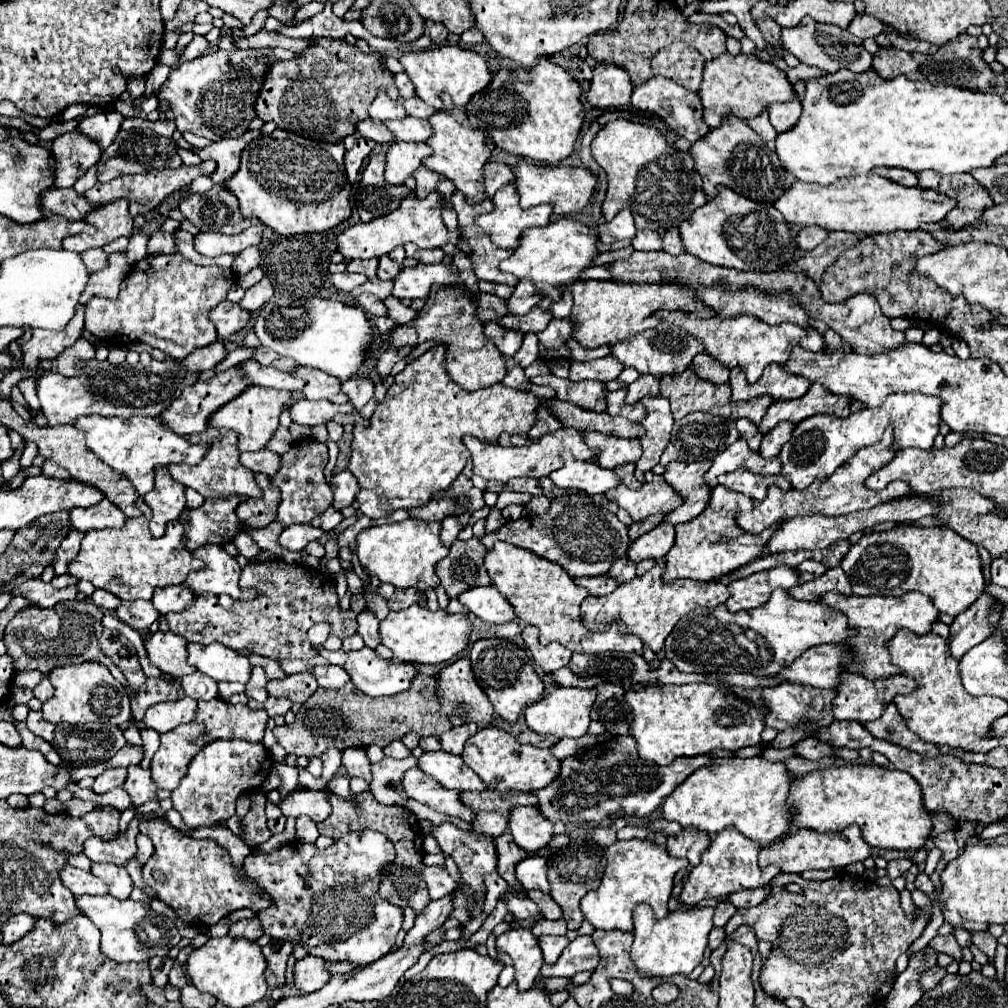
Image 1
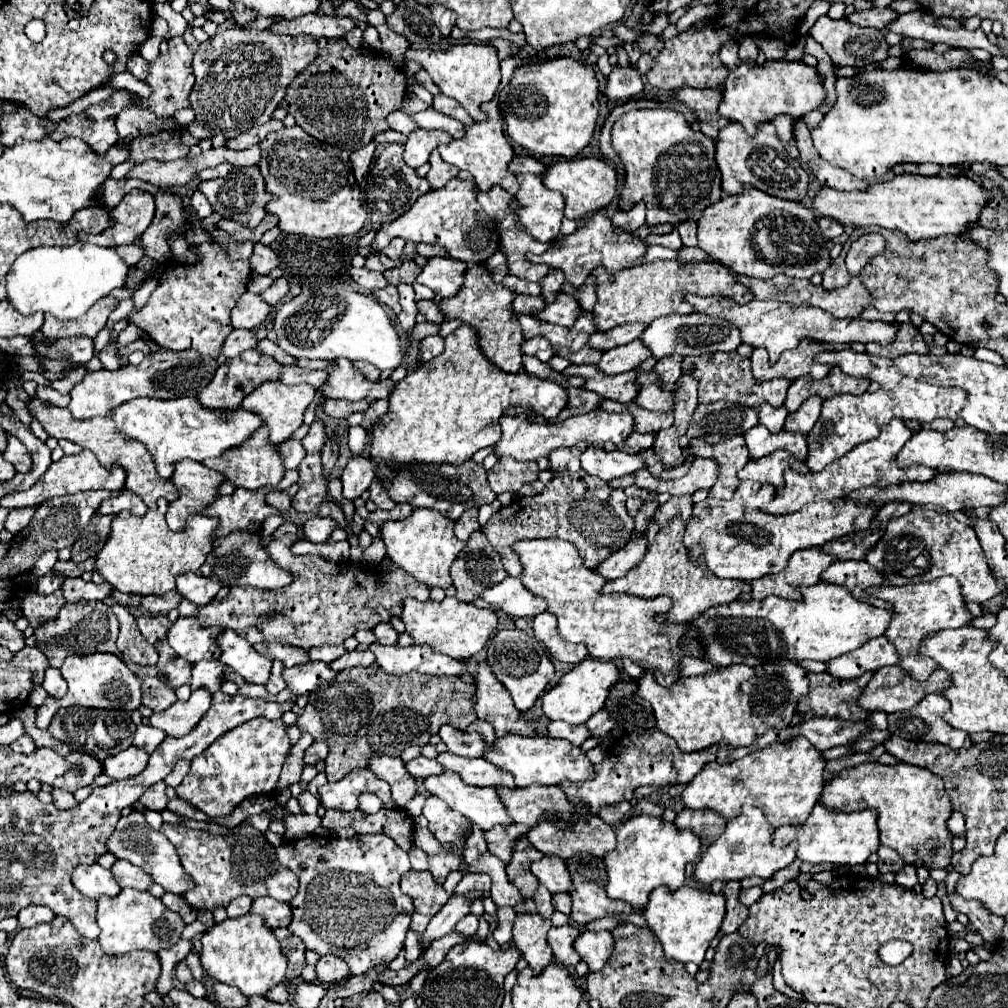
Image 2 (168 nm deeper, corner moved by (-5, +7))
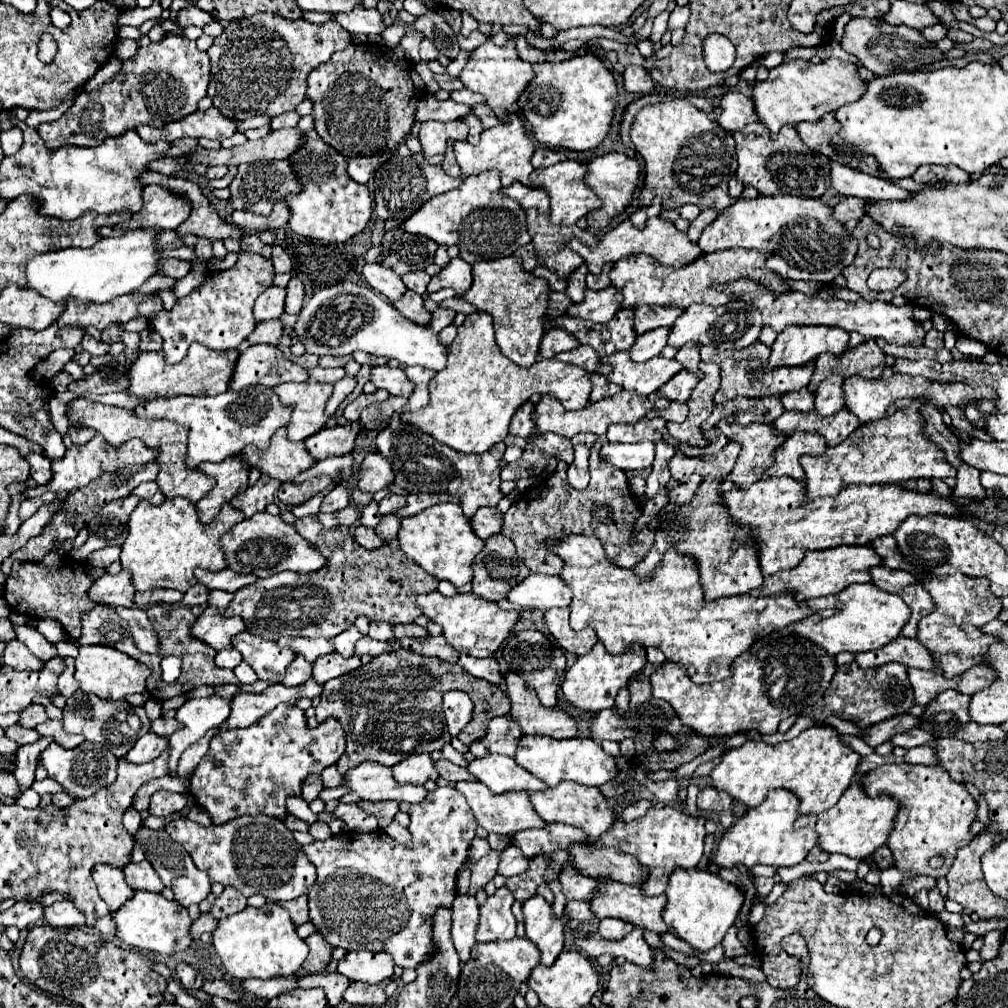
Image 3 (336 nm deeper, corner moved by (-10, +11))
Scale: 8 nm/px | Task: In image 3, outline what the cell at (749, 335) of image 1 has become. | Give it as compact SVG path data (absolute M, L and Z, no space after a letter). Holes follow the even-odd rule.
M740 278L732 284L722 284L716 286L718 292L734 292L742 300L752 302L756 308L760 308L764 326L772 326L776 332L782 332L786 326L838 326L848 332L858 332L866 340L870 338L882 338L890 344L898 346L920 346L924 344L926 330L922 328L920 322L914 320L912 316L912 306L894 306L890 302L866 302L866 300L856 300L856 302L844 302L844 300L822 300L822 298L812 298L802 292L782 292L776 294L764 284L754 284L748 278Z

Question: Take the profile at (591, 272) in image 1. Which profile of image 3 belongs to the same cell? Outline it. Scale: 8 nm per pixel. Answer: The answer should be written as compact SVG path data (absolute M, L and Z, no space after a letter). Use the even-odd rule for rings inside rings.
M780 194L758 196L756 200L740 198L702 232L698 246L704 252L730 248L760 250L768 254L768 268L776 270L782 278L830 284L856 258L858 242L850 236L846 226L832 218L832 208L822 200Z

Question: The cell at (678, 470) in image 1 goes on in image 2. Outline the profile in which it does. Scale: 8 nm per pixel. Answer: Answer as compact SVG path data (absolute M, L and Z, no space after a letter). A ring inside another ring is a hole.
M743 436L729 438L719 444L691 444L689 452L693 456L715 458L715 462L719 462L719 478L717 484L709 490L709 498L717 498L717 500L731 498L739 484L737 472L749 460L749 452L743 442Z

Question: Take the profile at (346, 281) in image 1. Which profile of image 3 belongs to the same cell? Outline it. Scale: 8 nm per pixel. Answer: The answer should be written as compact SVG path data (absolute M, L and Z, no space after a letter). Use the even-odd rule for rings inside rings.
M366 264L364 278L376 292L384 294L388 302L396 302L400 300L400 296L404 296L406 286L400 280L400 276L382 264Z

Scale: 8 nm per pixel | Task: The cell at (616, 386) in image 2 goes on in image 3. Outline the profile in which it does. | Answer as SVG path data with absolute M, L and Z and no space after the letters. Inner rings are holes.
M628 352L612 354L608 358L602 358L602 362L614 366L614 372L608 376L610 382L620 384L626 390L634 390L638 394L656 392L662 384L666 384L674 374L684 368L680 362L662 356L656 356L644 364L630 362Z

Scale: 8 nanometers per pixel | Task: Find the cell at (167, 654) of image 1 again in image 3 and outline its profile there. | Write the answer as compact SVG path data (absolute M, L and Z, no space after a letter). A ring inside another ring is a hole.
M208 606L192 626L192 636L210 644L214 650L222 650L222 648L232 648L232 638L244 630L246 626L242 618L236 616L228 618L220 614L218 608Z

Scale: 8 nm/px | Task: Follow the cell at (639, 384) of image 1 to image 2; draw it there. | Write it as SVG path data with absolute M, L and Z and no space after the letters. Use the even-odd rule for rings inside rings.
M673 354L673 356L667 356L667 358L661 358L657 364L655 364L655 368L653 368L653 372L657 374L657 382L659 382L659 386L661 388L675 388L675 382L677 382L677 378L681 376L681 356L677 356L677 354Z

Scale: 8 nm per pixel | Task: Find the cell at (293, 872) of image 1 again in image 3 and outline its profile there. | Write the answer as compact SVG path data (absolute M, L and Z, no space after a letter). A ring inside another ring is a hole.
M438 786L422 802L410 806L410 844L394 842L386 832L370 834L344 832L330 836L324 842L304 846L304 854L316 866L318 880L308 892L310 918L334 948L346 950L384 950L392 954L400 968L416 968L428 962L434 954L432 914L438 908L450 908L456 896L456 876L468 860L468 848L476 836L476 818L466 804L466 798L452 786Z

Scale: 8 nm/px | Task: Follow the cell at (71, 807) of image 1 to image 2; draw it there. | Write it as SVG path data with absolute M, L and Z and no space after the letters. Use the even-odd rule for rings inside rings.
M55 788L53 792L53 804L57 806L57 808L61 808L61 810L67 810L67 808L75 808L79 802L75 800L75 796L73 794L69 794L69 792L65 792L65 790L59 790L59 788Z

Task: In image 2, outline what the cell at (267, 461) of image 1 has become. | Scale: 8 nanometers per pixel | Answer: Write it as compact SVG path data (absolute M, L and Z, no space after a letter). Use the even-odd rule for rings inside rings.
M287 440L287 442L279 444L279 454L283 458L285 470L297 470L299 462L305 458L305 448L301 446L299 440Z

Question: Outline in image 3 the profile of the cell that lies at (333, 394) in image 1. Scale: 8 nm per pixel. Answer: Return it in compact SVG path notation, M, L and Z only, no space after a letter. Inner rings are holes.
M376 366L372 368L372 380L376 388L386 388L394 396L408 398L414 390L414 384L406 378L402 368L390 368L390 366Z

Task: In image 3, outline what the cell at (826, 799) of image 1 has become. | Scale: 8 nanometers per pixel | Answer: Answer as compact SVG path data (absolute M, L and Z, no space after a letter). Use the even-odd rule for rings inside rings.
M884 764L864 776L864 790L868 796L886 794L900 804L896 826L888 838L888 846L894 854L894 866L900 872L912 872L914 876L926 874L944 878L954 862L954 852L972 842L970 826L976 820L978 804L968 790L954 782L942 766L914 766L914 764ZM942 856L942 868L930 868L928 860Z

